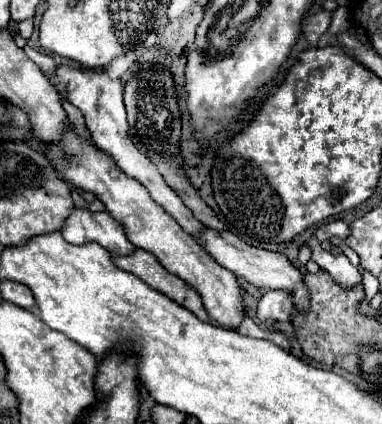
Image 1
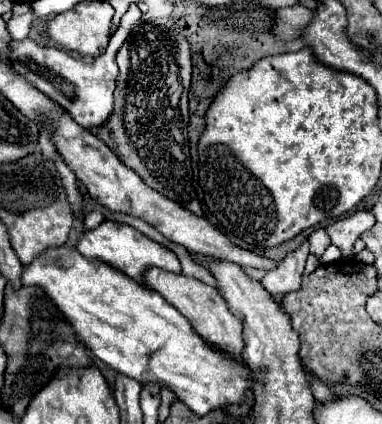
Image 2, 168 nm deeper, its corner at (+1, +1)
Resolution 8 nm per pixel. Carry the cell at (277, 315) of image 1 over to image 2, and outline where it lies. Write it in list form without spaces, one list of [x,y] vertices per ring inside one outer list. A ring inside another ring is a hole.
[[[305,240],[297,250],[289,252],[277,268],[265,272],[261,284],[275,296],[275,294],[285,294],[293,292],[301,286],[301,276],[305,268],[305,260],[309,256],[309,242]]]

